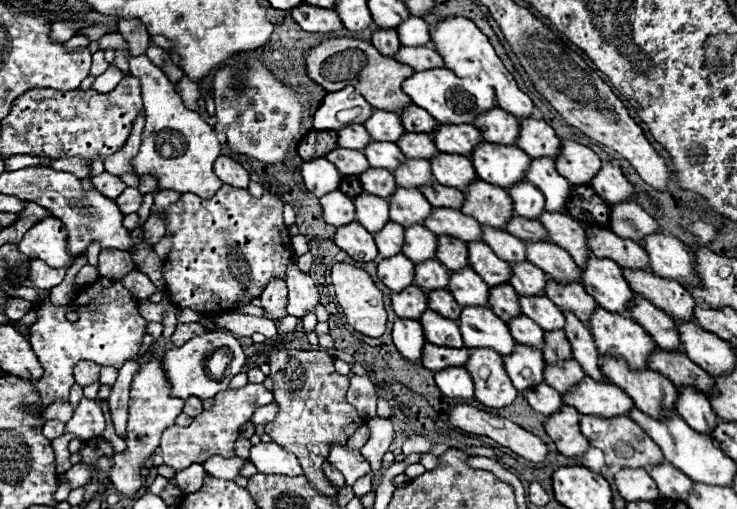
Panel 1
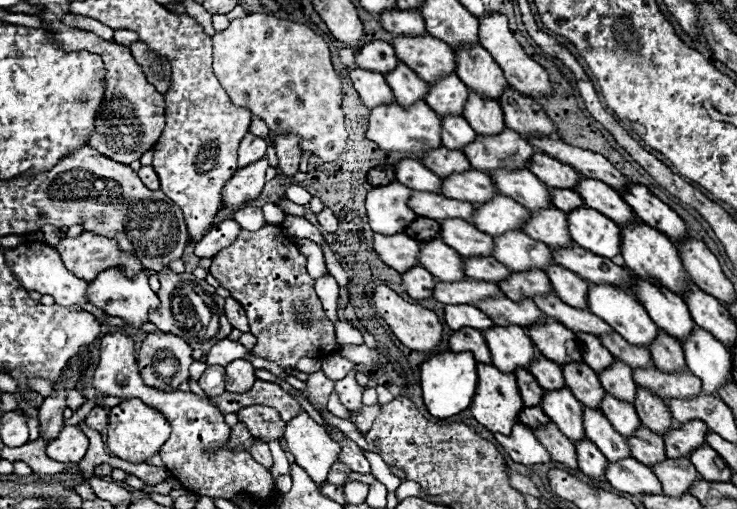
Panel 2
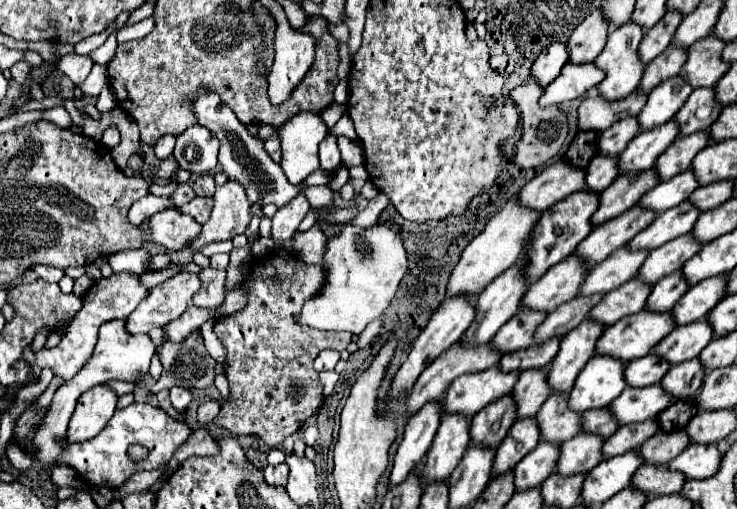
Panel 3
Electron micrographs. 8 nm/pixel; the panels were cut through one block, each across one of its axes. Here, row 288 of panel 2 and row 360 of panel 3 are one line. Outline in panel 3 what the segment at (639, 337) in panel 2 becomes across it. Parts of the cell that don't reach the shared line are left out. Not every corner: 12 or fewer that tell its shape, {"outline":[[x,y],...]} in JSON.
{"outline":[[594,354],[570,392],[570,408],[608,406],[626,388],[624,362]]}

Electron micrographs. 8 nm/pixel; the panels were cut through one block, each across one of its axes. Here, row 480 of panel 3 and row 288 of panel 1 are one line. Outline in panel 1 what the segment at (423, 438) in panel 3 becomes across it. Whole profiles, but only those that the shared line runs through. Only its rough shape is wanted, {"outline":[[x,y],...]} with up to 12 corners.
{"outline":[[404,258],[376,264],[378,278],[392,292],[414,282],[414,264]]}

